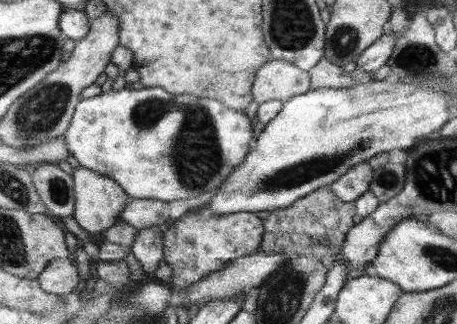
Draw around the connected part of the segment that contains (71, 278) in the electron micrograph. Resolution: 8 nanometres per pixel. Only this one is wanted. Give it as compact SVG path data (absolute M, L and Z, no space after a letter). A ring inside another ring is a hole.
M72 257L52 259L37 279L44 292L69 295L82 286L78 268Z

